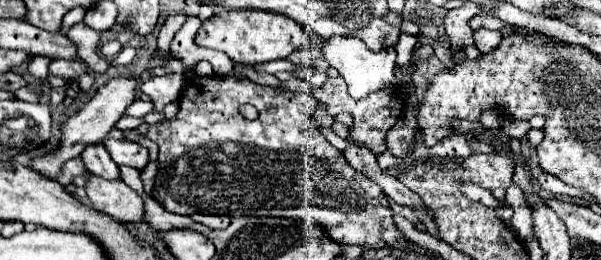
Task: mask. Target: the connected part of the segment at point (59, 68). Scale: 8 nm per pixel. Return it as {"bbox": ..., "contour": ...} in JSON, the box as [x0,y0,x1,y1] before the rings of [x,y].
{"bbox":[49,60,87,80],"contour":[[[53,60],[51,66],[49,66],[49,72],[53,76],[59,76],[59,78],[65,78],[65,80],[77,80],[81,78],[83,74],[87,74],[87,66],[85,62],[67,62],[67,60]]]}

